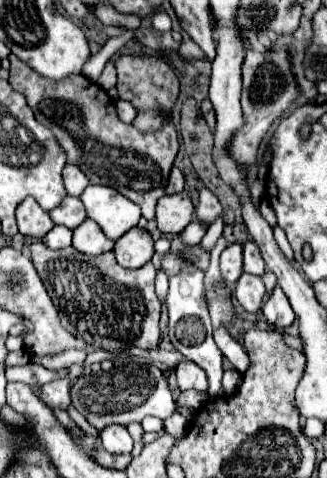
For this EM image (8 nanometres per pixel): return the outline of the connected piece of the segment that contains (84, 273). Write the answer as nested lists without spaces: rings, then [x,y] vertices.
[[[40,240],[30,244],[32,262],[60,314],[62,326],[88,346],[120,352],[126,348],[156,348],[160,340],[160,302],[154,292],[156,268],[152,262],[138,270],[118,266],[114,252],[86,256],[78,250],[48,250]]]

